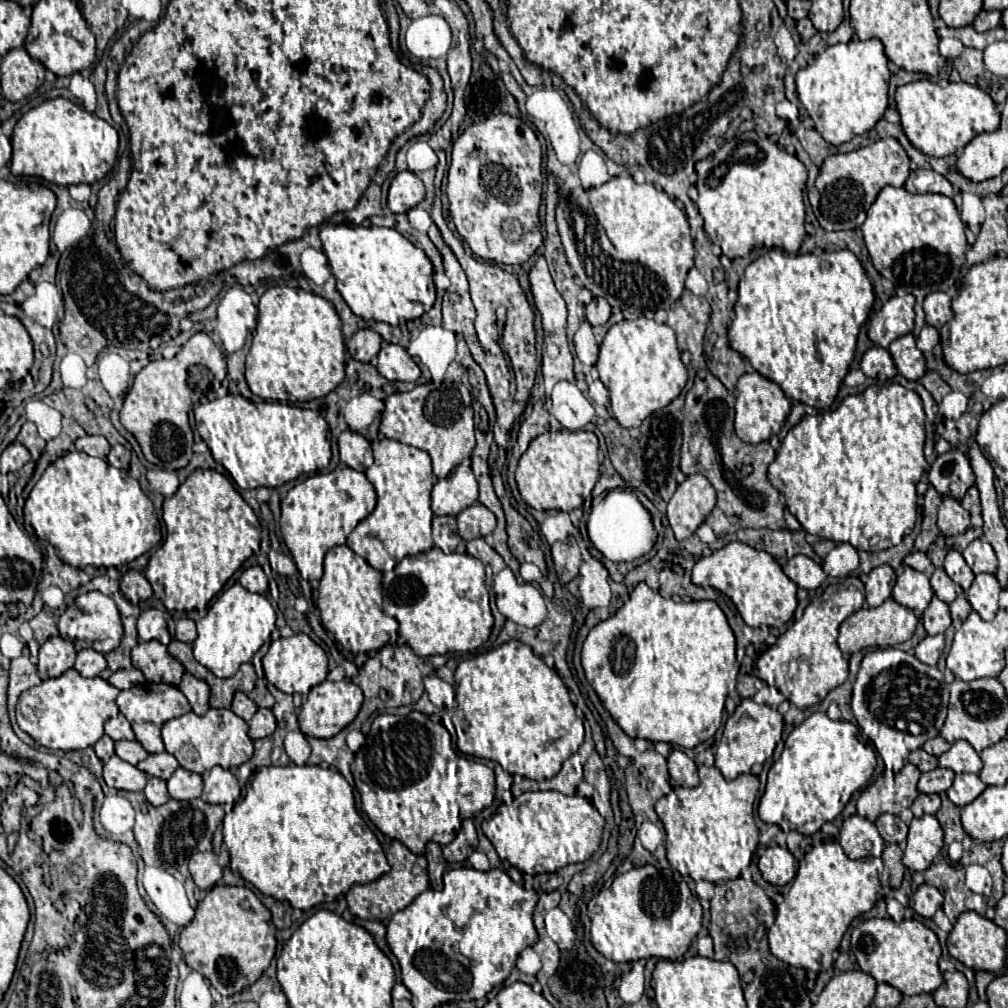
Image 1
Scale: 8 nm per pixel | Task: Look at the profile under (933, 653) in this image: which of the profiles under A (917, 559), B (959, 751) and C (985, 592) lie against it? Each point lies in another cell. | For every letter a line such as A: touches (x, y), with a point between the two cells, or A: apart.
A: apart
B: apart
C: apart

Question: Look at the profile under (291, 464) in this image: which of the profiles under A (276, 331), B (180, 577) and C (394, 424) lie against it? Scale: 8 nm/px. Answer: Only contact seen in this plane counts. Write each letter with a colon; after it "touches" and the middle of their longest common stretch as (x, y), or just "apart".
A: touches (282, 401)
B: touches (231, 480)
C: apart

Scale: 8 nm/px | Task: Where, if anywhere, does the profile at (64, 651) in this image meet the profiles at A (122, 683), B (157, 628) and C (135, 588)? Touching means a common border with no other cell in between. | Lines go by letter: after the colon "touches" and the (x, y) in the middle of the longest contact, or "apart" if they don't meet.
A: apart
B: apart
C: apart

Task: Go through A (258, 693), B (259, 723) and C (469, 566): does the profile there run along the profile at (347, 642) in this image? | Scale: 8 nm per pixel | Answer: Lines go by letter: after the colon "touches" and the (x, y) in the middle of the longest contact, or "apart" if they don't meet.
A: apart
B: apart
C: touches (383, 610)

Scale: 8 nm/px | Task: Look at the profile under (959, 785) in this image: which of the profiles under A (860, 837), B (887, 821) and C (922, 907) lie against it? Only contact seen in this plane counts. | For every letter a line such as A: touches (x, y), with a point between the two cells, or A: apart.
A: apart
B: apart
C: apart

